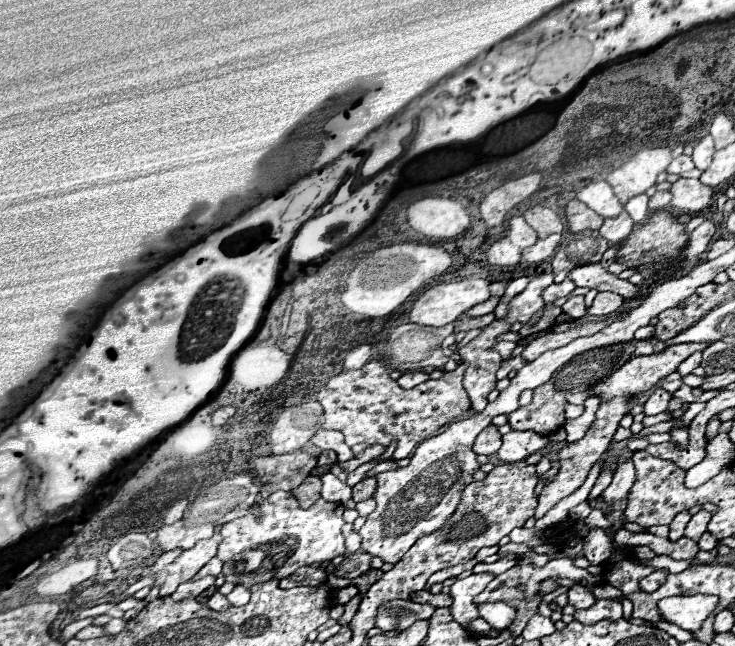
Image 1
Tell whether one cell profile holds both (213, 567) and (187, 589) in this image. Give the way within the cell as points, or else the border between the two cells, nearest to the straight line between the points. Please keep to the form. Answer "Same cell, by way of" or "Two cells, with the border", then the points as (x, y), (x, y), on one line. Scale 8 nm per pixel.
Two cells, with the border (194, 579), (198, 580), (205, 576), (214, 576), (215, 578)

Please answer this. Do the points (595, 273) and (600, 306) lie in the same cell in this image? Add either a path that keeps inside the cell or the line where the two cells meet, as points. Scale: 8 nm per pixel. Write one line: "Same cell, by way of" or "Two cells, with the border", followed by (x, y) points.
Two cells, with the border (599, 292), (609, 291), (612, 293), (617, 293), (618, 295), (621, 295), (625, 300)

